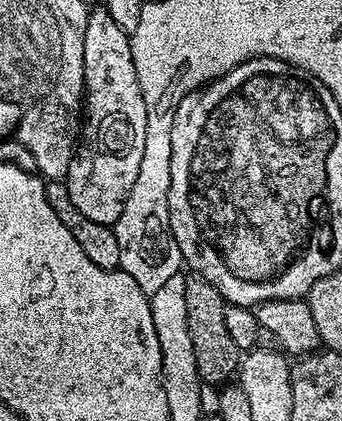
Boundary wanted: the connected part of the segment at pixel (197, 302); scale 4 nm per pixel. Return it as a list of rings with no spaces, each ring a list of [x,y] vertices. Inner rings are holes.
[[[189,274],[186,278],[186,325],[190,325],[190,341],[194,341],[194,361],[198,365],[198,373],[201,380],[208,385],[227,384],[231,380],[228,378],[231,375],[233,378],[242,366],[242,352],[238,345],[234,345],[229,331],[226,330],[225,314],[226,304],[222,293],[218,293],[218,289],[214,289],[214,285],[210,285],[210,281],[200,275]]]

